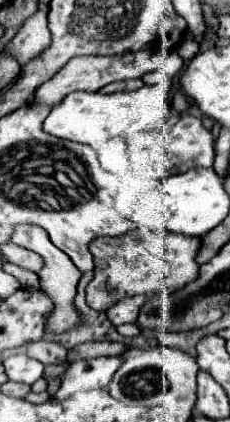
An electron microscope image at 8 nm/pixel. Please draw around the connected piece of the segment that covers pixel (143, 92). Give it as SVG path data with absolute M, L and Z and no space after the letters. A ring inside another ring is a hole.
M144 85L142 89L130 93L103 94L99 91L74 91L52 107L50 115L44 121L44 131L60 139L96 145L104 139L124 133L128 127L158 129L168 115L170 115L170 101L168 101L168 91L162 85ZM146 109L150 113L148 119L146 119Z

